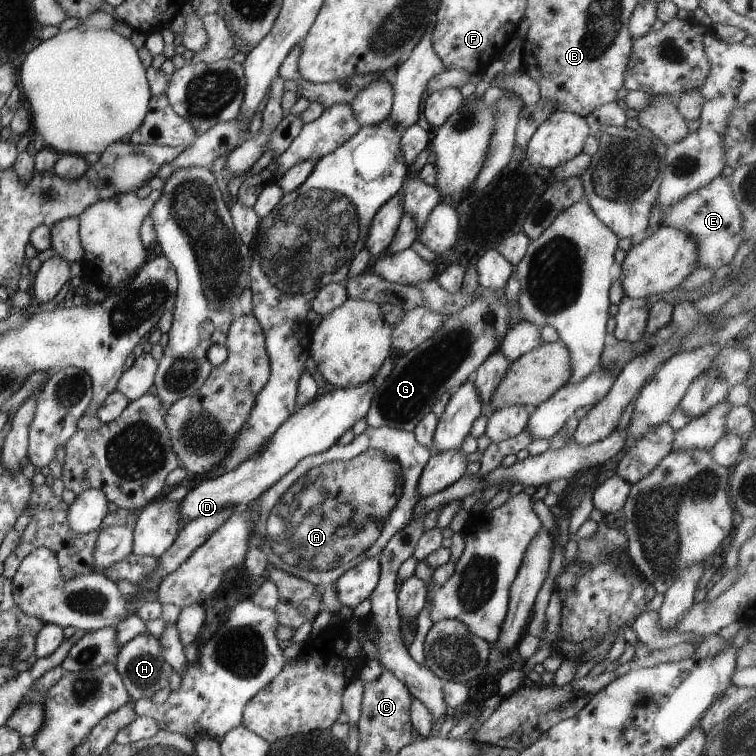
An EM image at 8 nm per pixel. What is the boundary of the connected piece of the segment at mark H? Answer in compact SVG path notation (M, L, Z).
M141 633L122 644L114 656L114 667L121 677L127 694L134 701L150 699L157 690L167 686L167 676L172 668L161 656L160 650L158 638L154 638L149 633Z

